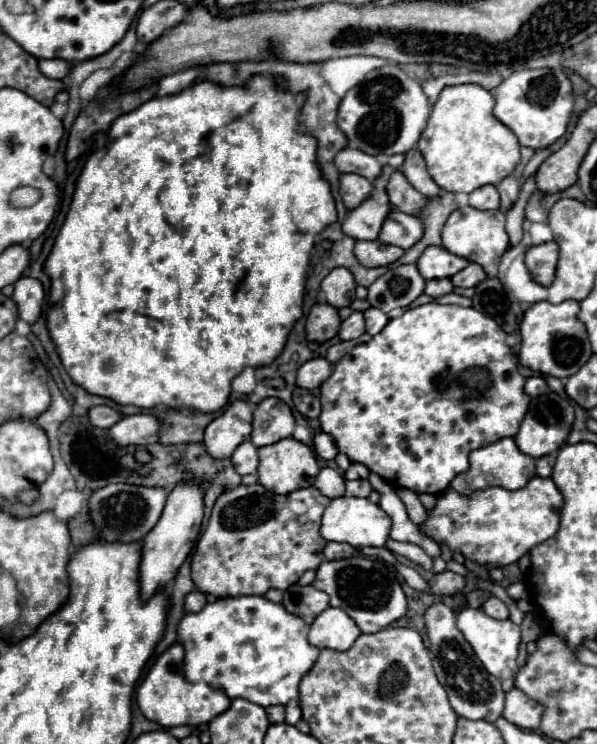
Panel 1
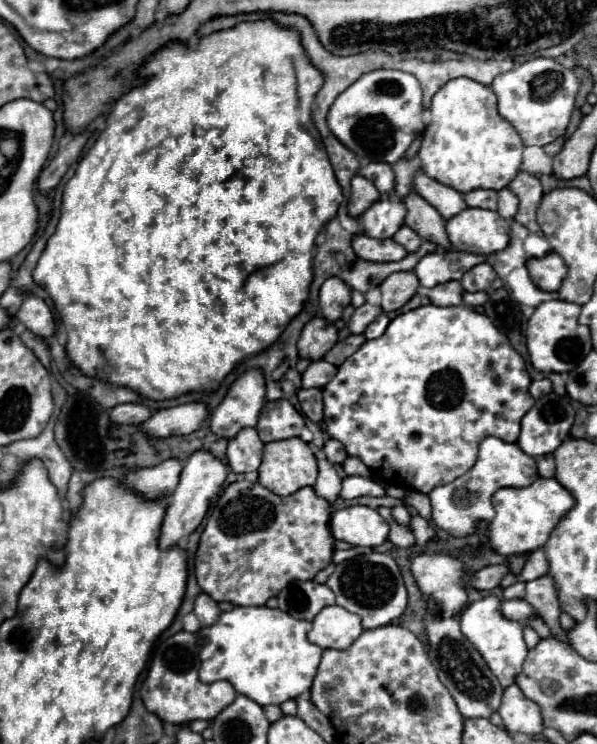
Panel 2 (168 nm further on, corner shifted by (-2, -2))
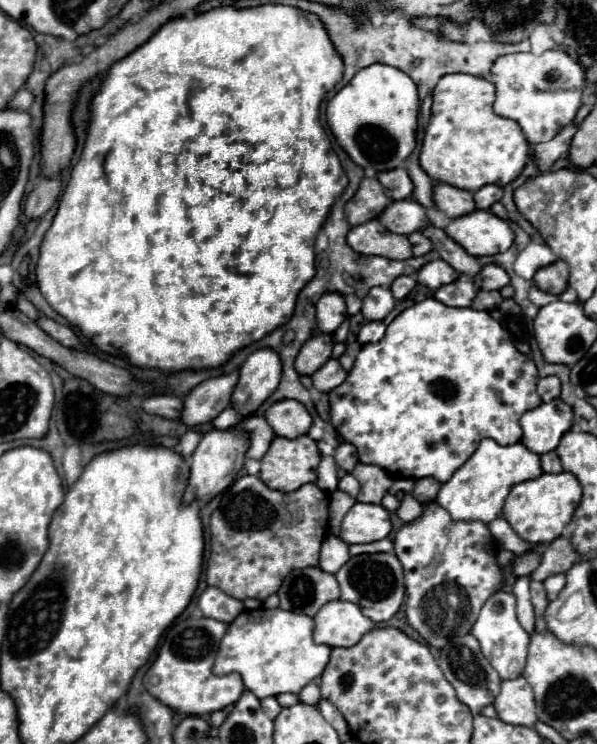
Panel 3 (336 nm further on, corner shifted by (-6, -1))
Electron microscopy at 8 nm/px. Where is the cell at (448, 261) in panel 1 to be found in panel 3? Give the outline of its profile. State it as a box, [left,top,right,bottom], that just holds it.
[417,259,459,289]

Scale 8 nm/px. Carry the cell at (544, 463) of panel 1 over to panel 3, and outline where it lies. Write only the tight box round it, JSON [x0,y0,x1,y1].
[541,451,563,473]

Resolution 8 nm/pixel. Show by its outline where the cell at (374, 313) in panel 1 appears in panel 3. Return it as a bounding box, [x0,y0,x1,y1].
[357,321,385,345]

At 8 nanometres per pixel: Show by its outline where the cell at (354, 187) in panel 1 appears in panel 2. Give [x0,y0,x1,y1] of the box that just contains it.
[347,176,381,218]

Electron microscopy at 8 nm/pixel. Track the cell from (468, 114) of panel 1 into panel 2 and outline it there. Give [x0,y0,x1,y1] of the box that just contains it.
[419,76,525,194]

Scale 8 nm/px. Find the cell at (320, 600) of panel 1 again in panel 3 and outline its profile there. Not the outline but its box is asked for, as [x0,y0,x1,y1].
[277,567,339,617]

